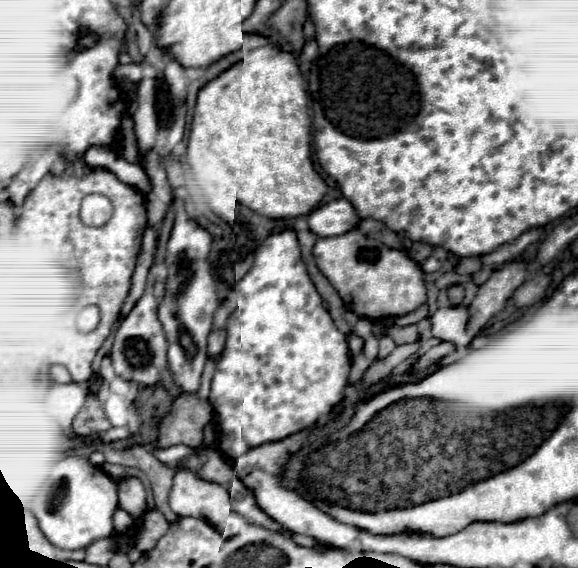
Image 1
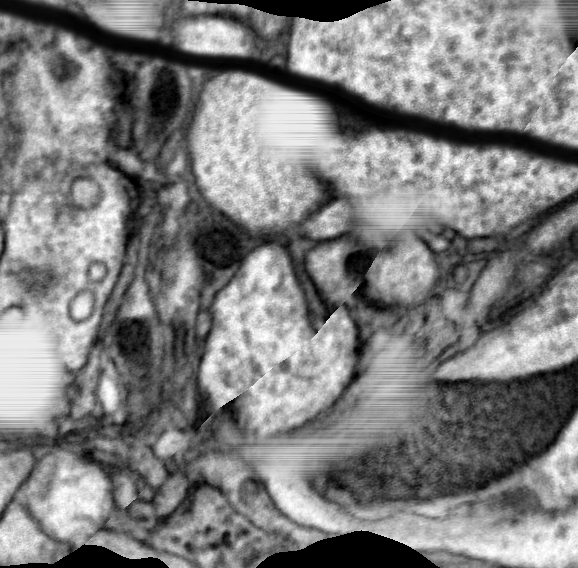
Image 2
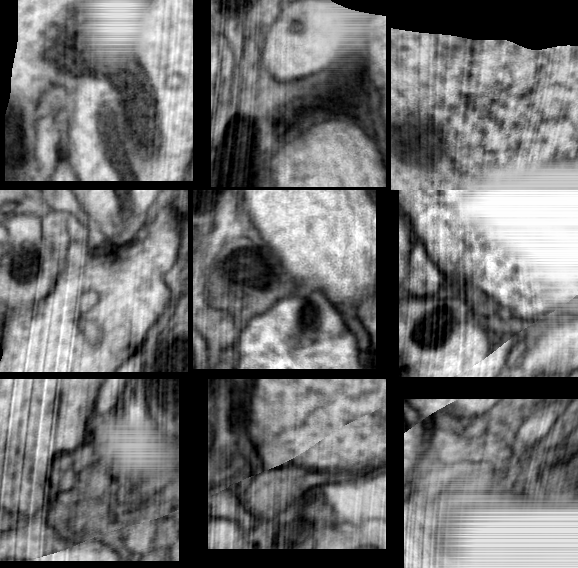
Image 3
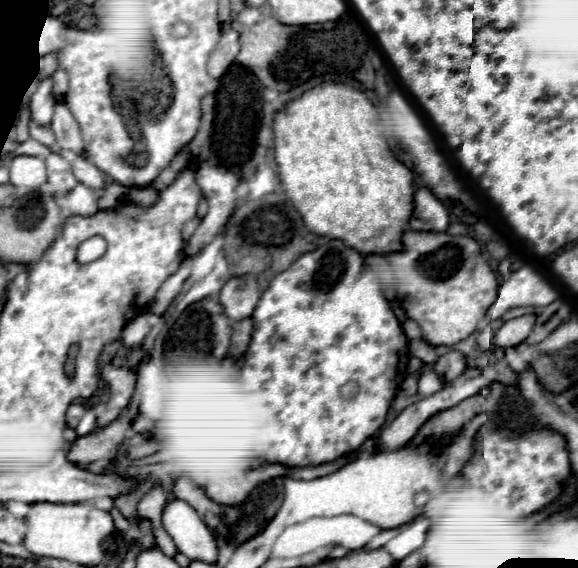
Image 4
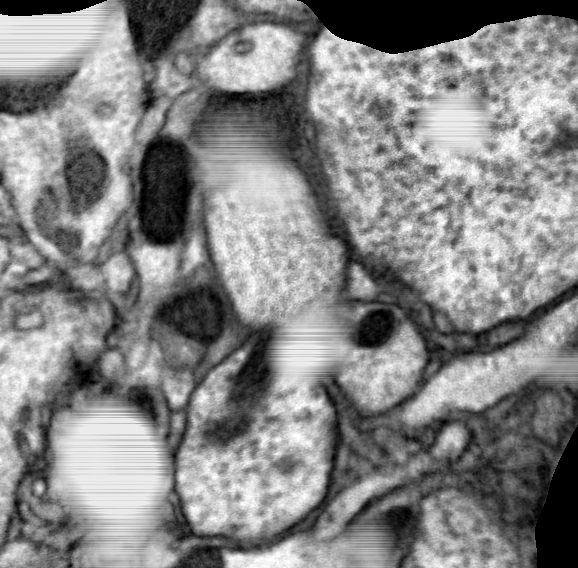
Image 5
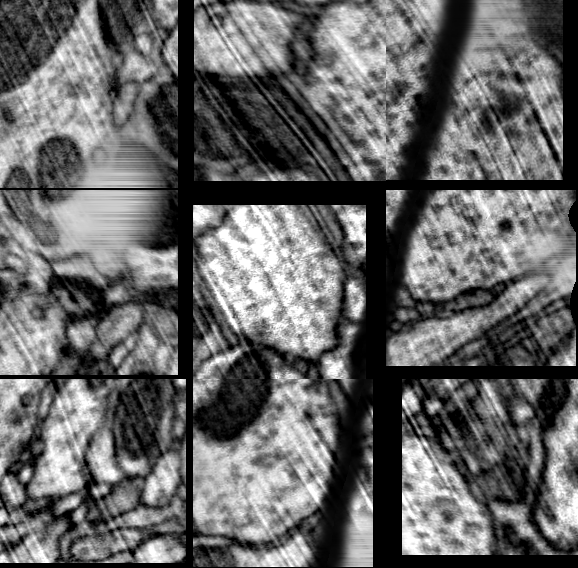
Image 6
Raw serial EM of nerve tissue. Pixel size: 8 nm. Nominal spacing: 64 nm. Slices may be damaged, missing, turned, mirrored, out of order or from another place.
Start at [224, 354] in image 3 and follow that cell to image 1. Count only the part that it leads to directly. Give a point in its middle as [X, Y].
[217, 342]

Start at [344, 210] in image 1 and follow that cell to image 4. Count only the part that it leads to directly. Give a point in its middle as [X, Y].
[431, 215]

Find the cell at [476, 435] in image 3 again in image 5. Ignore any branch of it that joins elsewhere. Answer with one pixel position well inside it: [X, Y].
[385, 448]

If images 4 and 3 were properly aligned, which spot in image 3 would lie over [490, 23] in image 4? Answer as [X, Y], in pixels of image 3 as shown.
[508, 89]

